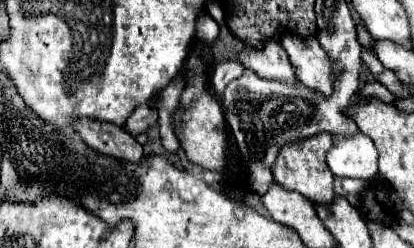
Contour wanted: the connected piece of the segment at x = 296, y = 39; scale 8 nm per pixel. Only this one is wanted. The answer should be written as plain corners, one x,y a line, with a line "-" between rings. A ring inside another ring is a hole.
284,32
284,36
280,36
280,44
290,58
296,78
308,88
318,90
324,96
330,96
334,86
332,62
318,44
318,40
316,38
300,40
300,36
292,36
292,32

